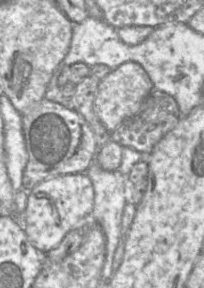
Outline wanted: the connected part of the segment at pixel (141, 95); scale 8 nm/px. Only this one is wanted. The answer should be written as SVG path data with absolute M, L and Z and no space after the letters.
M126 62L112 70L98 85L94 111L109 133L140 110L145 99L154 90L153 83L144 68L136 62Z

